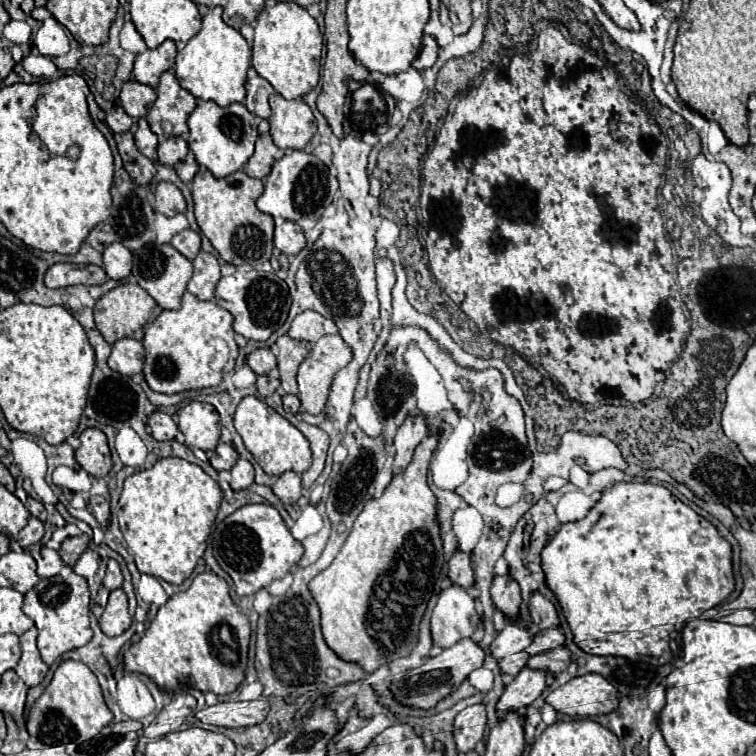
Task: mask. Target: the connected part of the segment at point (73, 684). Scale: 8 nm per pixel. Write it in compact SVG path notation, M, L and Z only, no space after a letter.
M64 660L54 672L54 678L44 690L44 694L34 702L28 714L28 732L32 742L40 742L42 746L68 742L82 744L86 740L92 740L110 722L112 712L102 698L100 684L92 670L76 660Z

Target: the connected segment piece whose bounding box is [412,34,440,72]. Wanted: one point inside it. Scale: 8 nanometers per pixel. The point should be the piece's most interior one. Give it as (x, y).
(429, 53)

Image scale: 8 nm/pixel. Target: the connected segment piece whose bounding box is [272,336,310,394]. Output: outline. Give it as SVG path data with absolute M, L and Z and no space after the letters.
M280 336L272 350L274 350L276 358L278 358L278 370L280 370L280 384L282 384L282 388L288 394L298 394L296 372L298 372L298 366L308 356L310 344L292 340L290 336Z

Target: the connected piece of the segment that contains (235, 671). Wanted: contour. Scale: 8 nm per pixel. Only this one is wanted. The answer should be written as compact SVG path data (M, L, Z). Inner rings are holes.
M202 572L192 586L174 594L156 614L146 634L124 654L124 668L148 676L162 692L195 688L218 696L234 692L246 674L250 622L228 594L228 584L214 572Z

